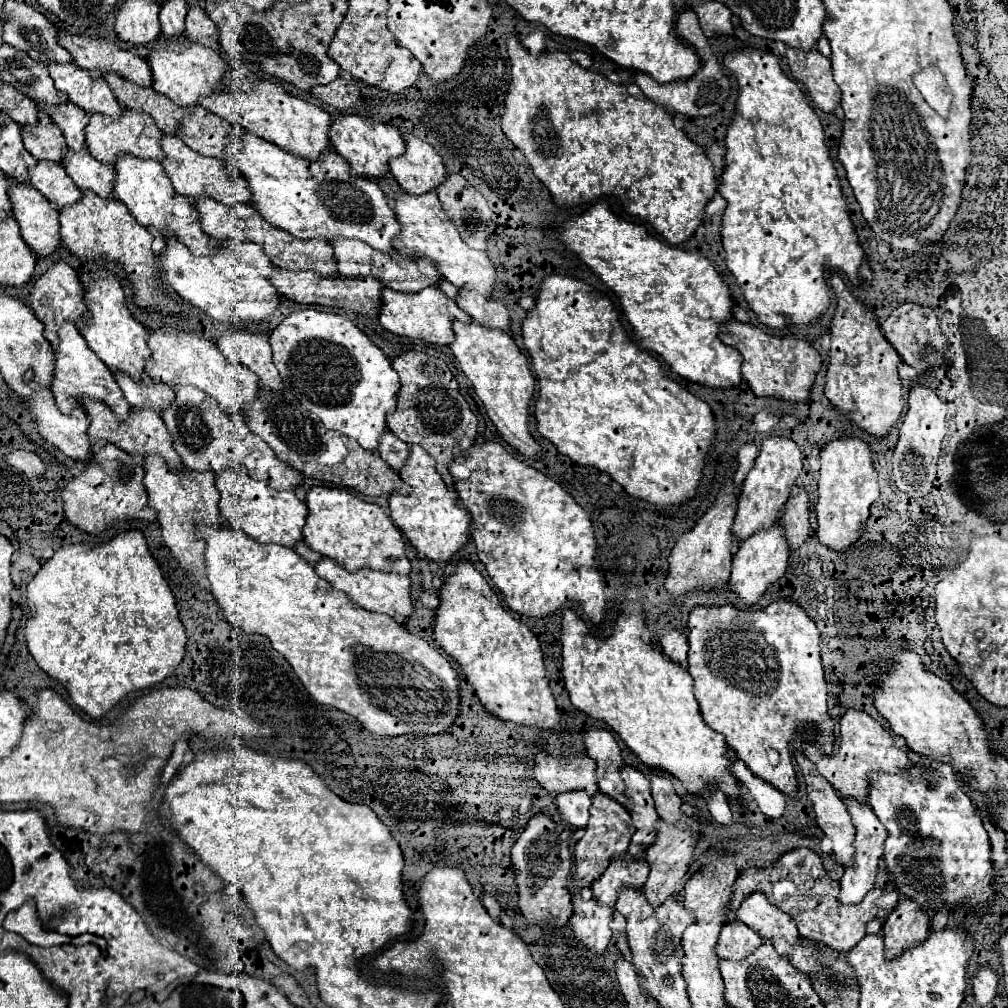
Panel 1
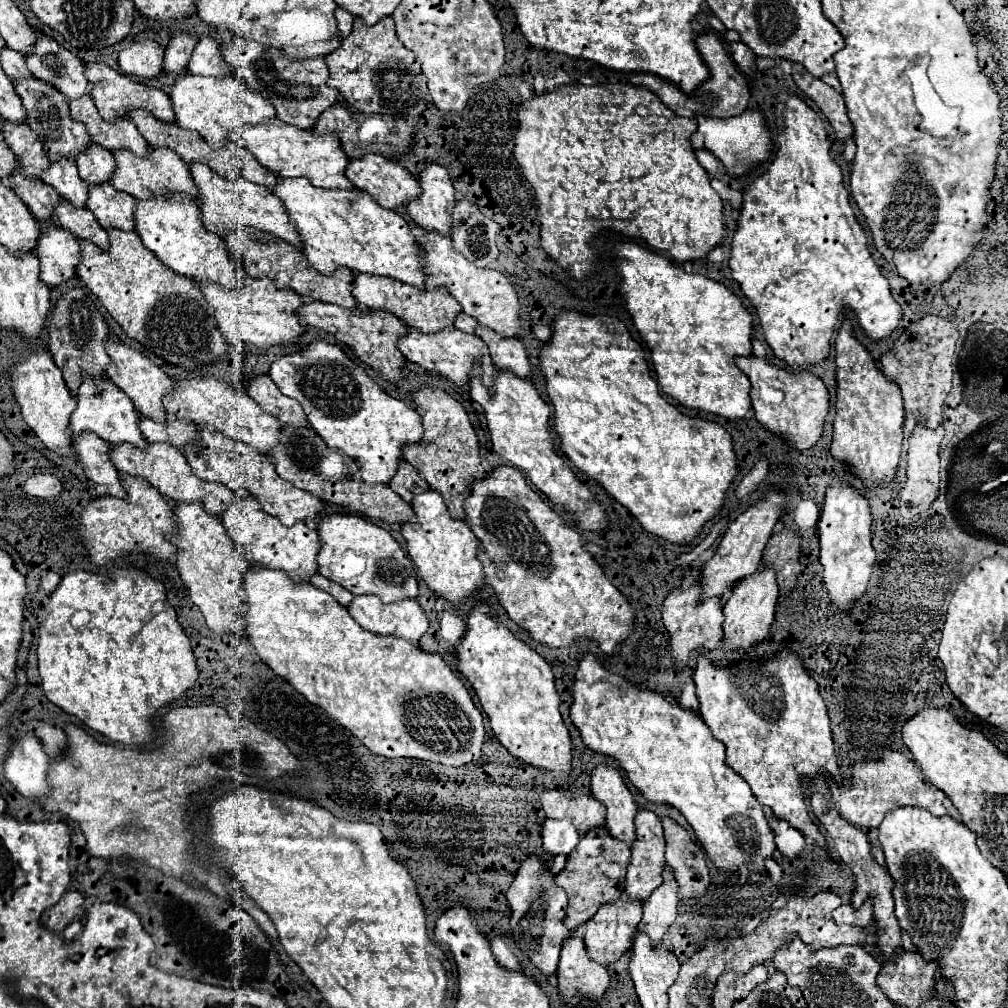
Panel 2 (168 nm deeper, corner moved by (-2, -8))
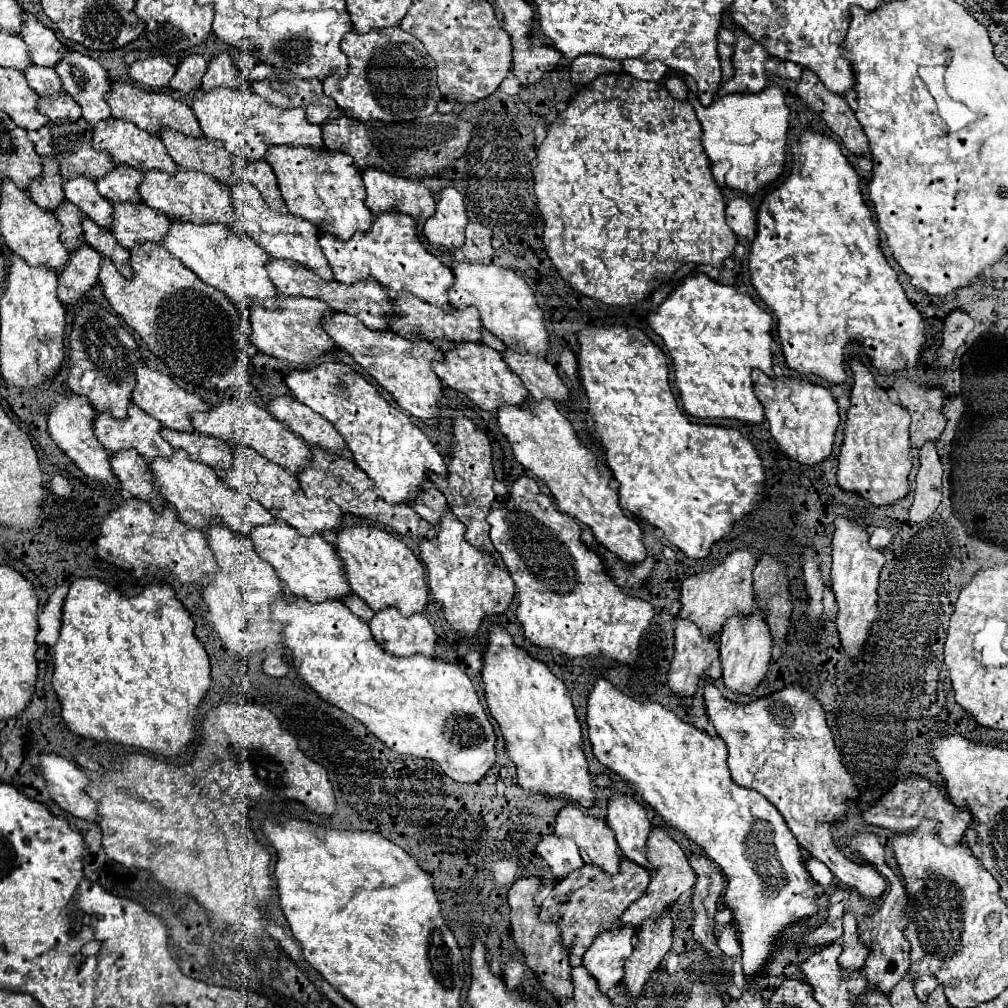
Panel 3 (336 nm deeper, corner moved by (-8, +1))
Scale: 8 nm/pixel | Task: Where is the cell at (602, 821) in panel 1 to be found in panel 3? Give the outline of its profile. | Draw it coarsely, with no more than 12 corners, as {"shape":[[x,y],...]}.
{"shape":[[625,857],[553,885],[541,917],[583,955],[645,891],[649,871]]}

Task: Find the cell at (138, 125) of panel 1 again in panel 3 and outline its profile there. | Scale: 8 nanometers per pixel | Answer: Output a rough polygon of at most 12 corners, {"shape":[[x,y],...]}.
{"shape":[[177,165],[141,171],[145,205],[185,221],[233,223],[227,185]]}

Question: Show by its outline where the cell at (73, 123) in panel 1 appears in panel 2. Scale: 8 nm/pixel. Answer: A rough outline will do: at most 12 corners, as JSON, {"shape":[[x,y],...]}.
{"shape":[[91,144],[77,156],[87,184],[105,184],[115,172],[109,150]]}

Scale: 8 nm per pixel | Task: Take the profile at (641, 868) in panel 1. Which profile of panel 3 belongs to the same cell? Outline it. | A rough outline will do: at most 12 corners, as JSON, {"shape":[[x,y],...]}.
{"shape":[[633,925],[601,931],[583,965],[603,993],[623,979]]}

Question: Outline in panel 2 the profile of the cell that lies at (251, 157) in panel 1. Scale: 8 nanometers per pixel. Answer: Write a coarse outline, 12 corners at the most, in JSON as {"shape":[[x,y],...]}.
{"shape":[[277,178],[309,266],[419,290],[409,224],[361,190]]}

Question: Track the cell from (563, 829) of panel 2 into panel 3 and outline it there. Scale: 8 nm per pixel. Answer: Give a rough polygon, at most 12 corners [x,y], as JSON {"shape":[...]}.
{"shape":[[549,833],[537,851],[555,879],[583,863],[571,837]]}

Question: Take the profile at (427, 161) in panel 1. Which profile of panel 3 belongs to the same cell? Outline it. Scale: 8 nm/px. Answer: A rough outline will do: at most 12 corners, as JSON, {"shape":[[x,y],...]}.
{"shape":[[449,183],[425,221],[425,237],[441,251],[465,243],[465,203]]}

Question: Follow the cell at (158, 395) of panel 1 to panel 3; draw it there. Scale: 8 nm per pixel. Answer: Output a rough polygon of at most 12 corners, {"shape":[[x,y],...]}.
{"shape":[[199,431],[161,437],[213,469],[233,463],[229,443]]}

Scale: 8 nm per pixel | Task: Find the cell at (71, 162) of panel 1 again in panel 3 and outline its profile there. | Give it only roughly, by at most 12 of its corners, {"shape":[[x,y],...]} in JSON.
{"shape":[[113,203],[111,233],[131,249],[161,243],[169,219],[145,203]]}

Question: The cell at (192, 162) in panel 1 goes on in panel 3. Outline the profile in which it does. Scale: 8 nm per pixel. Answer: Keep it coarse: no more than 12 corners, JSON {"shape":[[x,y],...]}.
{"shape":[[233,183],[235,235],[331,281],[317,227]]}

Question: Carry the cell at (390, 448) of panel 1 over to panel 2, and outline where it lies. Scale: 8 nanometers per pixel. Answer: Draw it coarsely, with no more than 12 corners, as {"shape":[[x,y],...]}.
{"shape":[[401,462],[389,484],[407,504],[427,482],[409,462]]}

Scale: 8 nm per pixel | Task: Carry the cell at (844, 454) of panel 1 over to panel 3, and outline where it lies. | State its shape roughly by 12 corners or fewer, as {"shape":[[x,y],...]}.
{"shape":[[835,519],[837,629],[857,657],[877,619],[885,557],[867,527]]}

